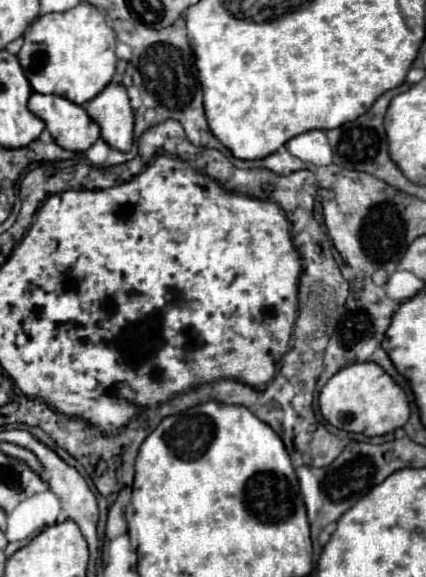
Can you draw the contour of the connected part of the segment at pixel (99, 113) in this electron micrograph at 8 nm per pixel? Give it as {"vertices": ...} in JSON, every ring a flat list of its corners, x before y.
{"vertices":[[109,83,95,99,85,105,87,115,99,125,101,139,127,153,133,145,133,109,121,83]]}

